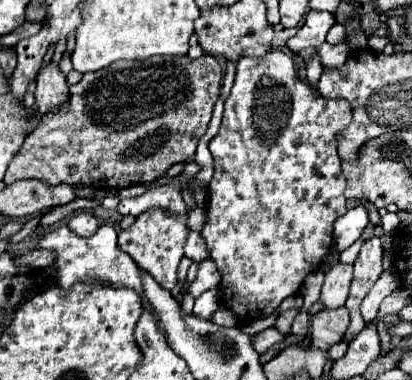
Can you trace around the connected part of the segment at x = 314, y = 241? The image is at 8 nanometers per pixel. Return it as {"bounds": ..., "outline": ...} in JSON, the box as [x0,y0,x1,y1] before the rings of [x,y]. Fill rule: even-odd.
{"bounds":[202,50,352,320],"outline":[[[268,50],[268,56],[260,56],[260,58],[242,56],[238,60],[236,80],[234,80],[230,96],[226,98],[220,132],[210,142],[210,152],[214,156],[214,176],[210,182],[210,198],[208,198],[208,210],[206,210],[208,218],[206,218],[206,224],[202,230],[202,238],[206,240],[206,244],[210,248],[210,258],[216,262],[216,266],[222,274],[222,282],[220,282],[222,302],[226,308],[230,308],[234,314],[238,314],[240,320],[270,316],[284,298],[298,294],[304,278],[318,268],[318,264],[326,256],[328,248],[332,246],[332,230],[334,230],[332,224],[338,216],[342,216],[346,212],[346,198],[344,198],[346,180],[344,180],[344,174],[340,168],[340,156],[336,152],[336,144],[338,144],[338,132],[342,128],[346,128],[350,124],[350,120],[352,120],[352,108],[350,108],[348,100],[340,100],[340,98],[326,100],[324,96],[316,96],[308,84],[302,84],[296,78],[292,56],[284,54],[282,50]]]}

